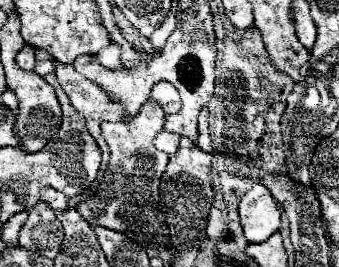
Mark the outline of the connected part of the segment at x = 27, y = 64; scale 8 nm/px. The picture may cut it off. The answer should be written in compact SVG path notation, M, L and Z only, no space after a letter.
M26 45L26 47L16 55L16 63L18 63L22 69L30 71L30 69L34 67L34 47Z

